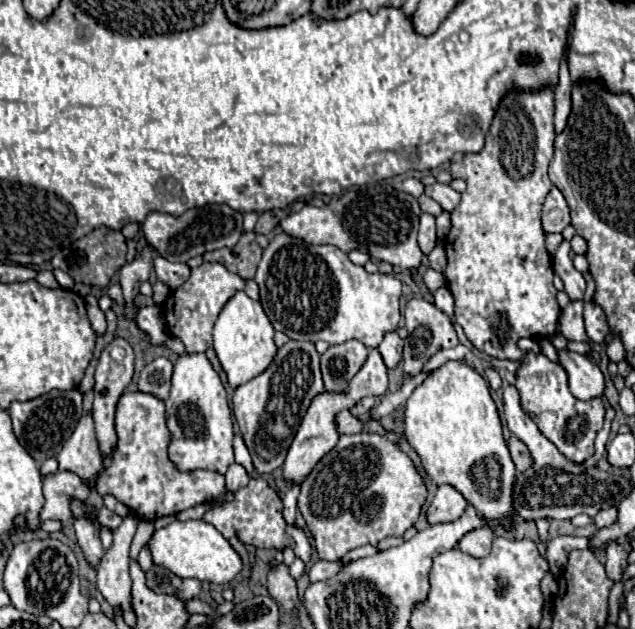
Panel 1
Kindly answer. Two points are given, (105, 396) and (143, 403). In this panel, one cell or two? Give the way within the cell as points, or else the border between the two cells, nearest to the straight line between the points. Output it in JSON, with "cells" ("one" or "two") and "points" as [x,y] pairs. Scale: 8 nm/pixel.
{"cells":"two","points":[[112,456],[115,452],[115,449],[117,448],[117,434],[115,429],[115,415],[117,403],[118,400],[122,397],[122,394],[125,393]]}

